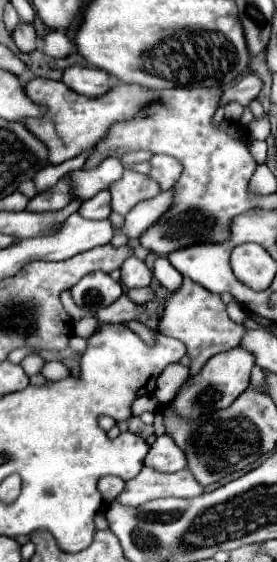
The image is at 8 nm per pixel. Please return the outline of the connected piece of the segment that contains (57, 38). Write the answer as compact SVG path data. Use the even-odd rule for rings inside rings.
M54 30L54 32L46 34L42 50L44 50L44 54L48 54L48 56L52 56L52 58L66 58L68 54L72 54L74 44L72 44L72 40L66 36L66 32Z

